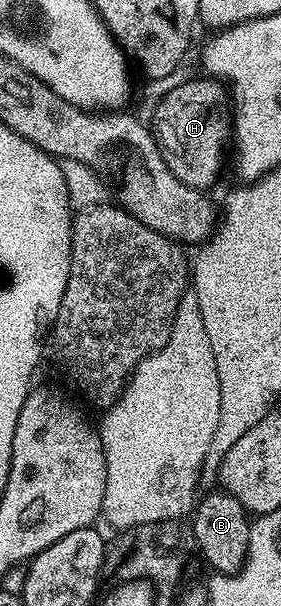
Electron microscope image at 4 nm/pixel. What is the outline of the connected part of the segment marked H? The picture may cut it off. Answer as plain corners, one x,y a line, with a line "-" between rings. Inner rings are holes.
209,76
191,77
180,88
172,88
152,111
152,129
160,140
162,155
170,171
184,184
194,190
205,191
220,175
216,173
216,162
212,162
212,144
224,130
220,118
232,118
227,106
228,90
222,82

